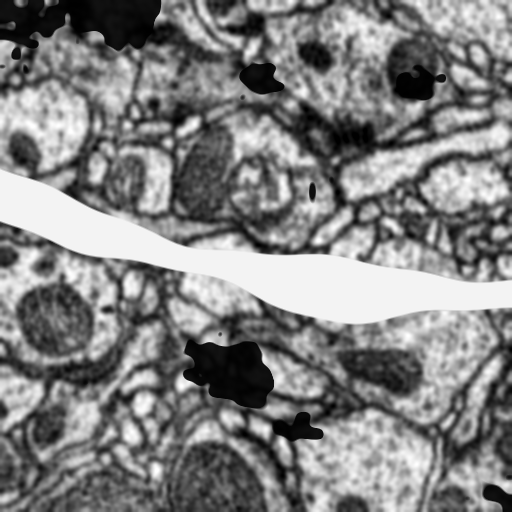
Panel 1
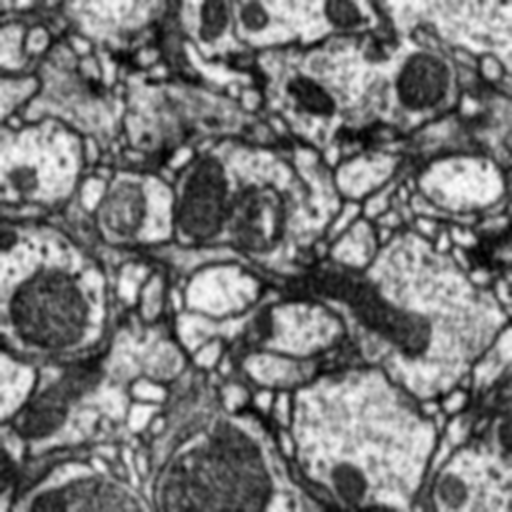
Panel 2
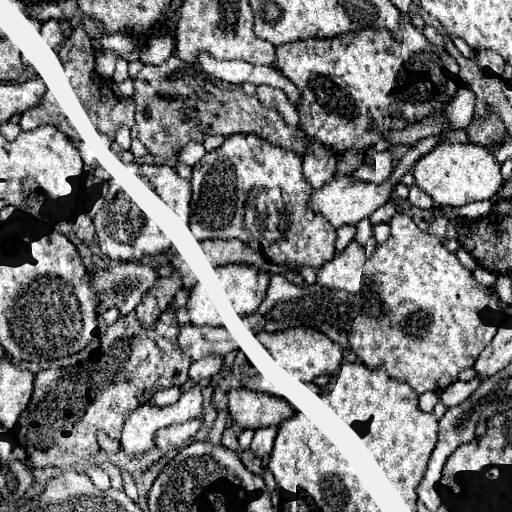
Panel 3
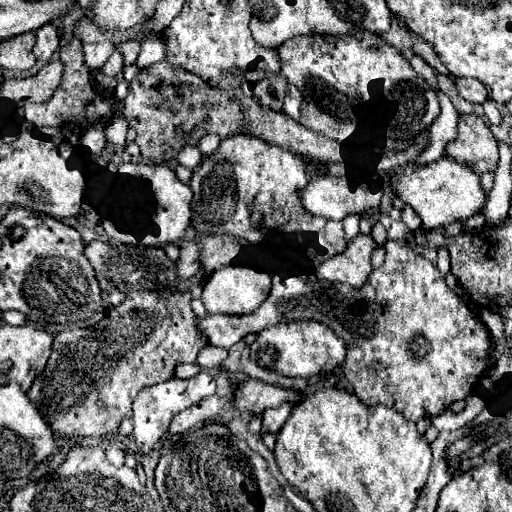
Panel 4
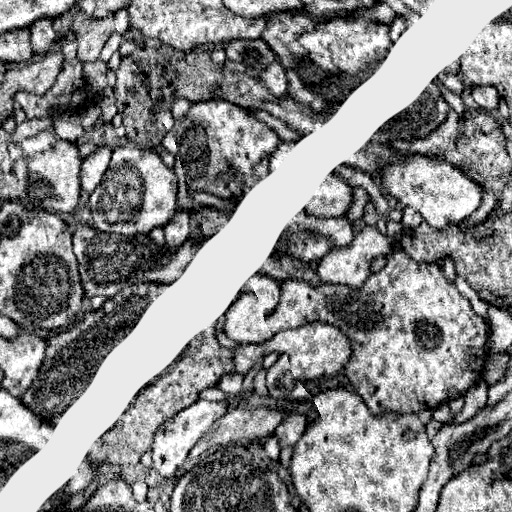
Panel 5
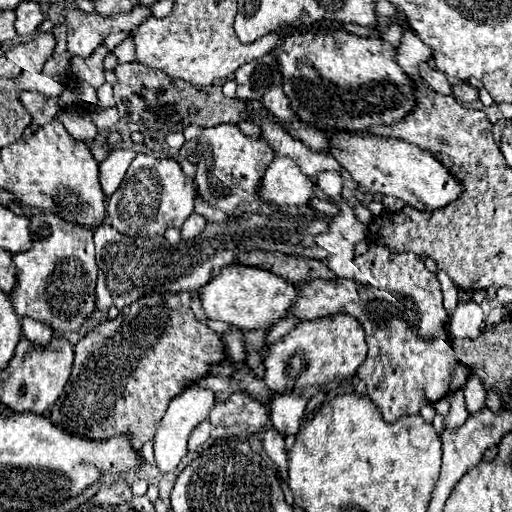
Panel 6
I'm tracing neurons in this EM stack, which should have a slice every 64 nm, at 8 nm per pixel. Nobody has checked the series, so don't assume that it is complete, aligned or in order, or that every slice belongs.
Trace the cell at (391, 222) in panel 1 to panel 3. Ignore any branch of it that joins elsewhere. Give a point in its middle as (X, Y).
(383, 215)

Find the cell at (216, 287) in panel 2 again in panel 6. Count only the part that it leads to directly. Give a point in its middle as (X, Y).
(247, 296)

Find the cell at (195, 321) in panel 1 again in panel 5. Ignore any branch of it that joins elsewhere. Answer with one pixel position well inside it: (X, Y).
(417, 344)

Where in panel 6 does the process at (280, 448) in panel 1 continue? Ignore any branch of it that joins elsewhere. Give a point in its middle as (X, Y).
(287, 414)

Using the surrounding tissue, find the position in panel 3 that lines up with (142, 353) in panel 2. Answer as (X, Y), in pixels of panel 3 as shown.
(141, 360)

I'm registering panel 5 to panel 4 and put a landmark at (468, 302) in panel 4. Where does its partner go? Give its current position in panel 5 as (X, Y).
(475, 297)

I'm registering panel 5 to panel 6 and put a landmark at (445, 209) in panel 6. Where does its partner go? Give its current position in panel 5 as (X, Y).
(461, 222)

